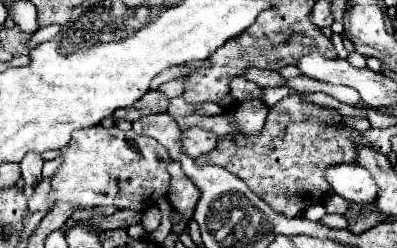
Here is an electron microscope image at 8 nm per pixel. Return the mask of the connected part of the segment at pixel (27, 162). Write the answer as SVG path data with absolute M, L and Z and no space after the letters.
M27 153L23 157L23 161L19 163L21 165L21 173L23 173L23 181L27 185L35 185L39 179L41 179L41 167L43 167L43 159L41 155L37 153Z

